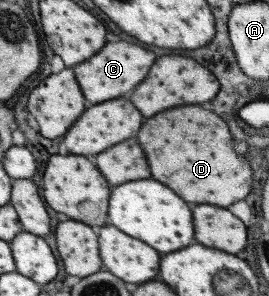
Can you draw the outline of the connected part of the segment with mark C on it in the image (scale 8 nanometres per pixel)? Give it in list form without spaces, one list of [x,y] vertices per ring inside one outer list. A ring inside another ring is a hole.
[[[119,40],[119,42],[105,44],[95,56],[85,60],[83,64],[73,66],[73,72],[75,72],[75,80],[77,80],[85,100],[89,100],[91,104],[99,104],[99,102],[119,98],[119,96],[131,92],[145,78],[153,60],[155,60],[155,56],[151,52],[147,52],[135,44]]]

